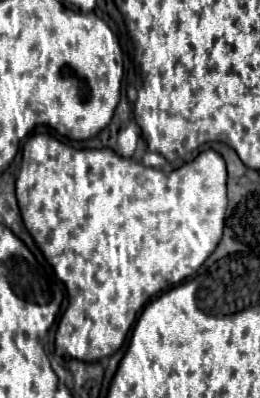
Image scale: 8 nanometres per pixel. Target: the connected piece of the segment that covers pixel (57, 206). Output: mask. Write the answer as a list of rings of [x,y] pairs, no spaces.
[[[36,134],[28,137],[22,146],[22,168],[16,178],[16,198],[22,212],[22,220],[44,252],[46,260],[54,266],[56,276],[64,282],[68,292],[68,308],[62,314],[56,330],[56,354],[62,358],[78,358],[84,362],[96,362],[100,358],[112,356],[124,342],[130,326],[136,322],[138,314],[142,312],[144,304],[156,296],[162,290],[168,290],[176,284],[180,284],[184,278],[194,274],[200,264],[214,252],[223,235],[226,219],[226,164],[224,158],[214,150],[200,152],[192,162],[172,170],[168,176],[160,170],[146,170],[144,166],[132,162],[132,158],[122,158],[110,148],[102,150],[76,150],[72,146],[66,146],[64,142],[56,140],[48,134]]]

